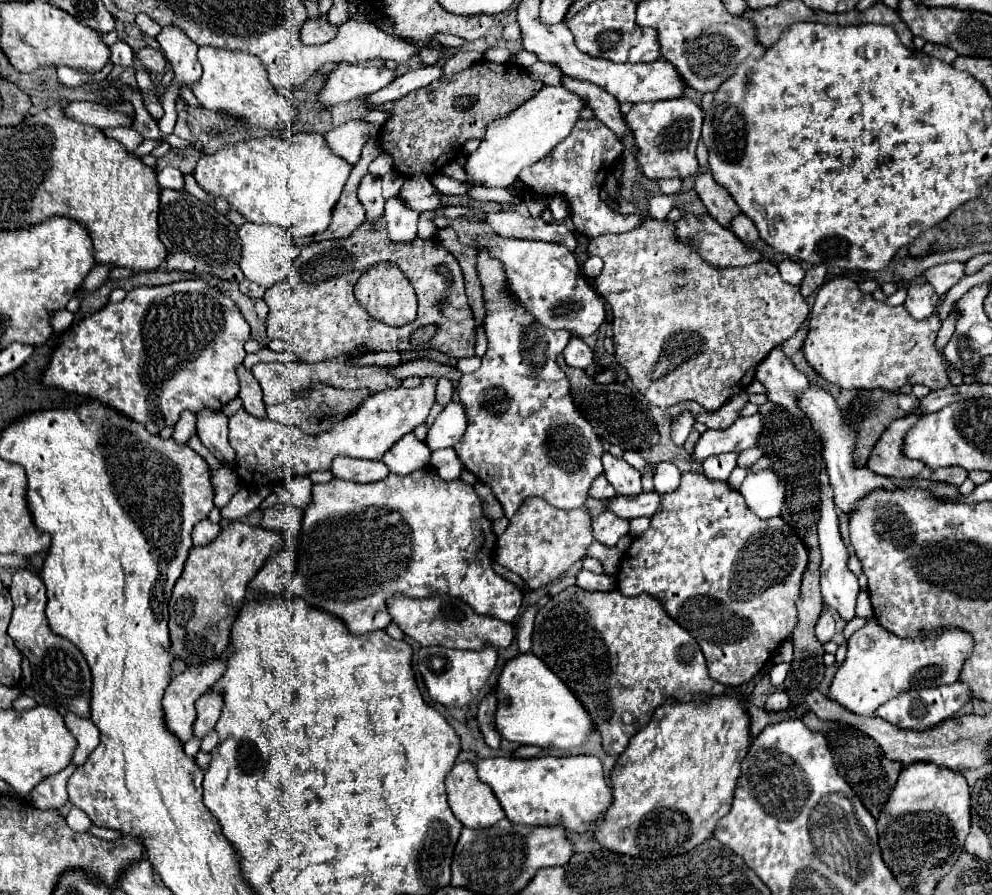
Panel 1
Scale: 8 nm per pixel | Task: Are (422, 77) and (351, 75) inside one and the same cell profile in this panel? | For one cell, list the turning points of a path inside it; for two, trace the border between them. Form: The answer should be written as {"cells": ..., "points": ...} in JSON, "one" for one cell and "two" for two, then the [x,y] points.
{"cells":"two","points":[[360,98],[374,94],[381,90],[381,88],[388,86],[395,78],[398,78],[399,72]]}

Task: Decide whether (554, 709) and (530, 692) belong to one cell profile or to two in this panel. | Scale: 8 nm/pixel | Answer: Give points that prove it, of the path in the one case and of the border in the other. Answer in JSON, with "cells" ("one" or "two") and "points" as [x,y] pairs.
{"cells":"one","points":[[540,705]]}

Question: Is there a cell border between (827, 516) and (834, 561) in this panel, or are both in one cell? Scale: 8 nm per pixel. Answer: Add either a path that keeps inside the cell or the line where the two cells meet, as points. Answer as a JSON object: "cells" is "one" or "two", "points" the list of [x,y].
{"cells":"one","points":[[830,539]]}

